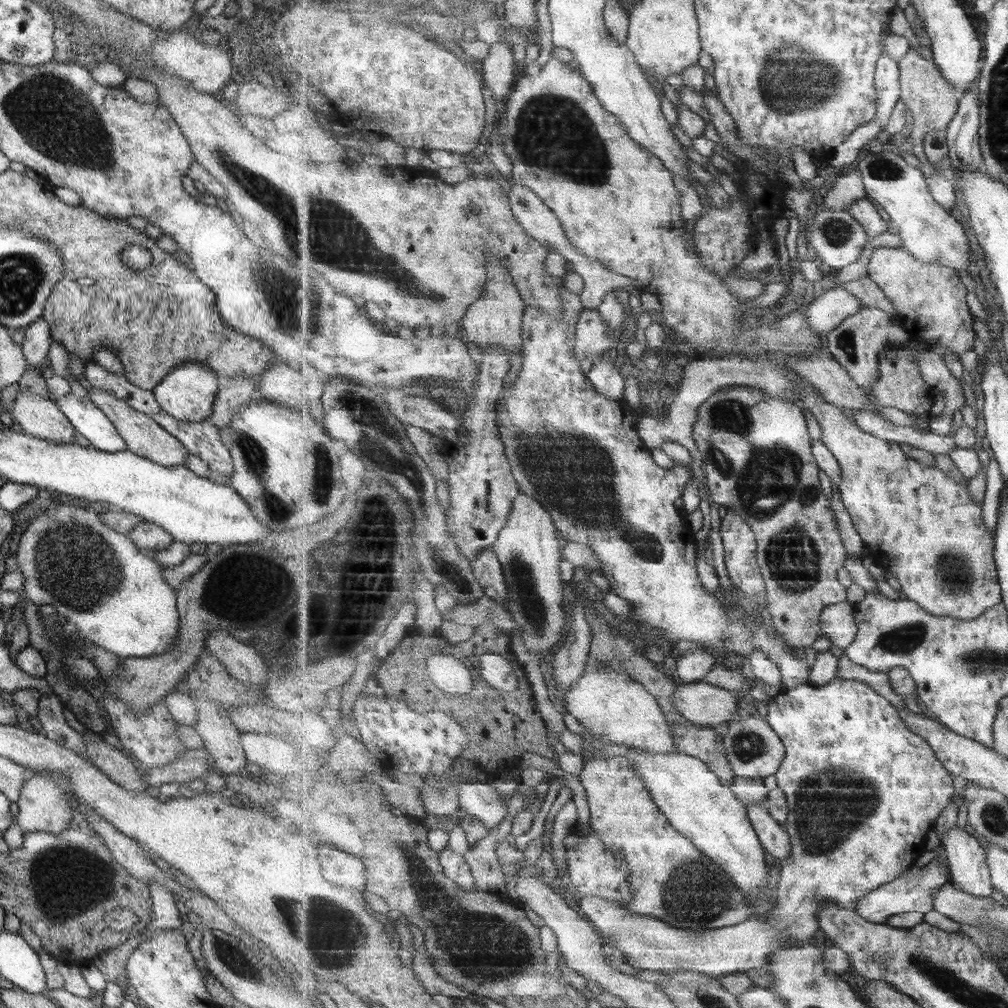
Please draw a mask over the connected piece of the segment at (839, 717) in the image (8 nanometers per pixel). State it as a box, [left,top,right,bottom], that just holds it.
[580,679,955,978]

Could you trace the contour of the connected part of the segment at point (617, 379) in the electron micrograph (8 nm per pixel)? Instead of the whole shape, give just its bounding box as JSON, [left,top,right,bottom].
[588,358,625,400]

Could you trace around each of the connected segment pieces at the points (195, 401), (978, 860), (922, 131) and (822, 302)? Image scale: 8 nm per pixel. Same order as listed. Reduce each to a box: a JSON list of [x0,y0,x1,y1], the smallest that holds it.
[[151,362,221,422],[940,828,994,897],[899,50,964,165],[807,286,862,344]]

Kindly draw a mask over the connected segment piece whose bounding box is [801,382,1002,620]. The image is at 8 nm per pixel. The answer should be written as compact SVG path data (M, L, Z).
M807 382L806 387L802 388L804 395L802 396L801 406L807 408L812 412L812 415L816 419L816 422L820 425L822 431L822 441L829 447L829 450L833 451L833 454L840 462L841 470L843 471L843 484L839 486L842 499L845 506L852 516L853 524L857 529L857 532L862 536L862 539L866 542L866 547L870 551L870 554L879 558L880 565L883 569L887 569L897 578L901 586L902 594L909 599L920 604L926 612L939 616L949 616L951 618L957 618L961 620L975 620L982 614L986 613L987 609L992 609L1002 602L1002 586L1000 585L1000 575L998 574L998 568L996 565L996 542L994 536L991 536L985 522L983 522L983 506L981 503L975 502L973 496L969 494L969 488L967 488L967 482L957 482L955 478L951 478L942 472L937 467L927 466L925 463L920 463L917 459L911 458L903 449L903 445L898 442L888 441L879 438L877 435L864 431L859 425L852 424L843 412L839 410L838 406L833 403L827 402L823 395L819 392L819 389L813 384Z

